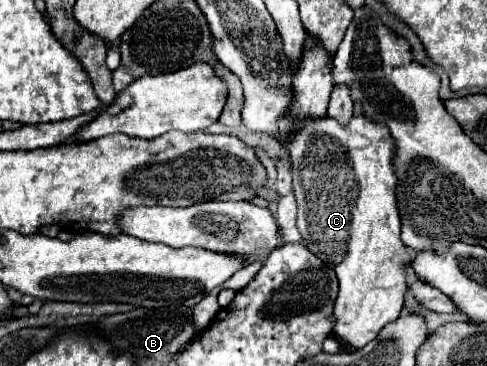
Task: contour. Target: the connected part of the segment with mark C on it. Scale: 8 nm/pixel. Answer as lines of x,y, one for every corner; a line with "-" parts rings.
354,116
350,120
348,126
338,126
338,122
334,122
332,118
322,118
322,122
310,122
310,126
306,126
306,130
302,130
302,134
298,134
298,138
294,138
294,142
290,142
290,146
286,146
286,150
290,152
290,160
292,160
292,184
294,184
294,194
296,194
296,202
298,202
298,230
302,234
302,242
308,246
308,250
312,254
316,254
318,258
322,258
322,262
330,264
340,280
340,292
338,298
334,302
334,330
332,334
342,340
348,348
358,350
364,348
368,342
372,342
386,324
394,322
400,312
402,312
402,304
404,304
404,294
406,294
406,266
412,260
412,256
408,254
406,246
400,240
400,216
398,216
398,208
396,208
396,198
394,198
394,186
398,184
398,178
394,174
394,166
392,166
392,152
394,152
394,140
390,138
390,130
386,130
384,126
374,126
374,122
370,122
368,118

